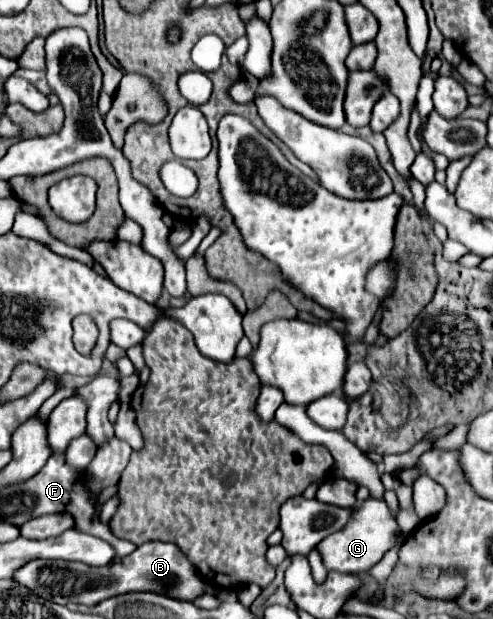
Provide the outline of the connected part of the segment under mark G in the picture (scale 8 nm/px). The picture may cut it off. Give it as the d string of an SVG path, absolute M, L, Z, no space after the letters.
M364 500L362 506L358 506L350 518L350 522L344 526L344 530L334 532L326 536L322 542L318 542L316 550L322 556L322 562L326 570L330 572L344 572L344 574L358 574L364 570L370 570L382 556L384 552L394 544L394 534L398 532L398 524L394 516L388 512L386 502L378 500Z

